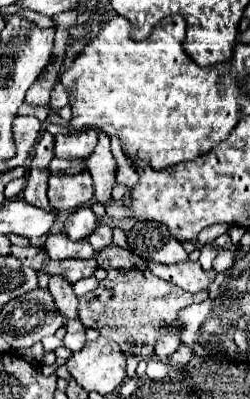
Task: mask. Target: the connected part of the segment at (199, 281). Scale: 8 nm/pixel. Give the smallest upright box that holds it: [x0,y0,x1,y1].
[149,260,215,292]

